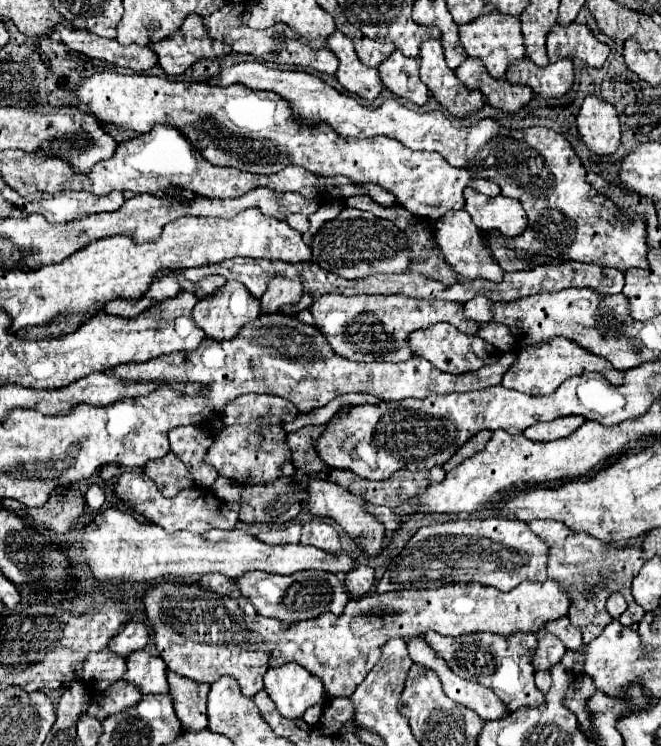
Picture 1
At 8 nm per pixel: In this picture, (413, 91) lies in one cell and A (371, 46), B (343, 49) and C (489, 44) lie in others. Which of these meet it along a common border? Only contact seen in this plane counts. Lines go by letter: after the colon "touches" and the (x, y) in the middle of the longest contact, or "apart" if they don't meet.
A: touches (386, 57)
B: touches (380, 77)
C: apart

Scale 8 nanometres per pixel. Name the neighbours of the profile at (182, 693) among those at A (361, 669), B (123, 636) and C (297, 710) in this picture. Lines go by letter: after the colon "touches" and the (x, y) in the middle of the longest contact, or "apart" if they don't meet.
A: touches (188, 678)
B: apart
C: apart

